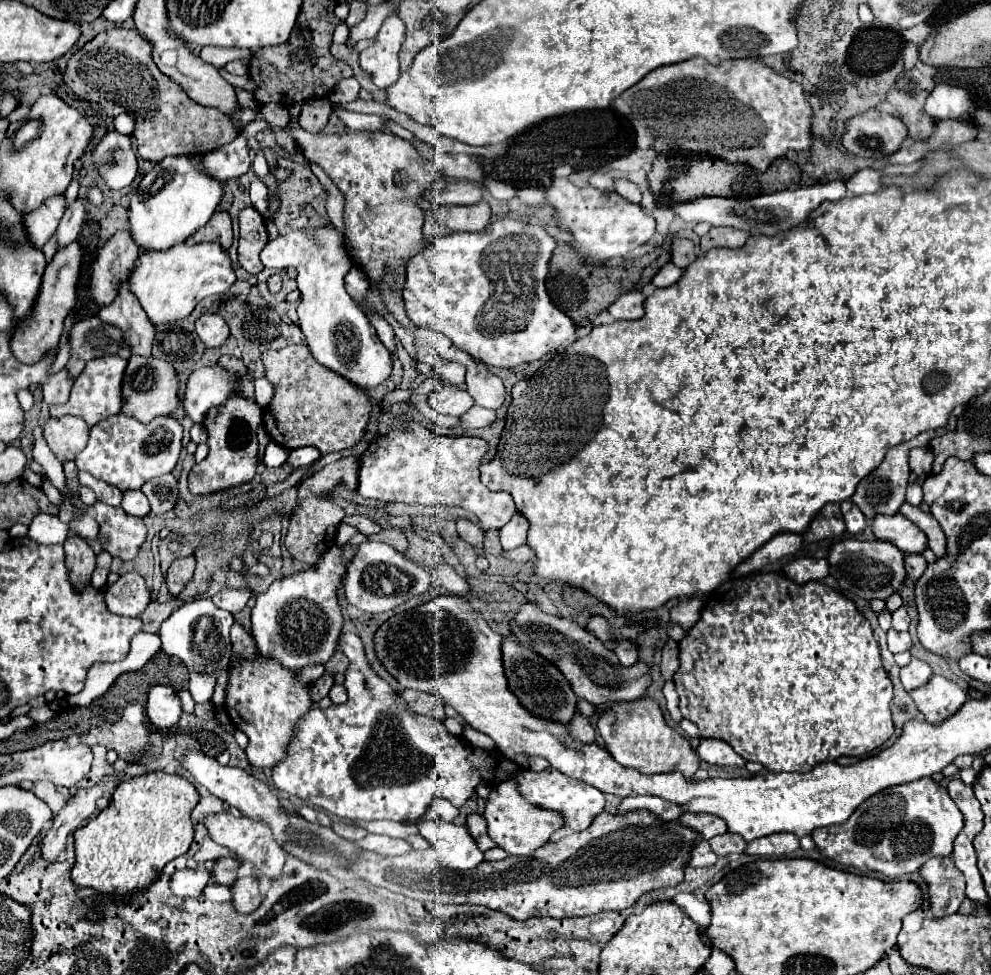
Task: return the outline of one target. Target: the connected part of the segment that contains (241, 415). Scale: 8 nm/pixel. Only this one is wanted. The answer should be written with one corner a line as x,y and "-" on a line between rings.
233,398
219,406
219,410
209,410
203,426
209,434
209,456
195,464
189,472
191,494
217,494
233,486
251,482
257,468
257,426
261,424
261,408
253,402
243,402
243,398

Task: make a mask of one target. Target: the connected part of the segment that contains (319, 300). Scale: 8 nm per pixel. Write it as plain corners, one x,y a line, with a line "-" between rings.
305,228
299,232
289,232
267,242
267,246
261,250
261,262
265,268
273,270
285,270
289,266
297,270
301,290
301,304
297,308
299,328
313,358
321,366
337,372
363,392
377,388
391,376
391,354
379,342
379,336
365,312
343,288
343,278
353,264
343,250
341,232
335,228

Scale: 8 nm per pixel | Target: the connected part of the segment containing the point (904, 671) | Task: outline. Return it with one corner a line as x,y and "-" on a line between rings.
913,658
905,668
901,668
901,682
907,692
927,684
929,678
931,678
931,668
923,660

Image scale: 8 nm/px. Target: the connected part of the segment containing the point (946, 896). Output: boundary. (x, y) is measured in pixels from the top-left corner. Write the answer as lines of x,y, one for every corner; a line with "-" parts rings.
951,856
931,858
923,864
921,876
929,884
931,910
935,916
949,916
957,912
965,898
965,882
963,872
955,868

